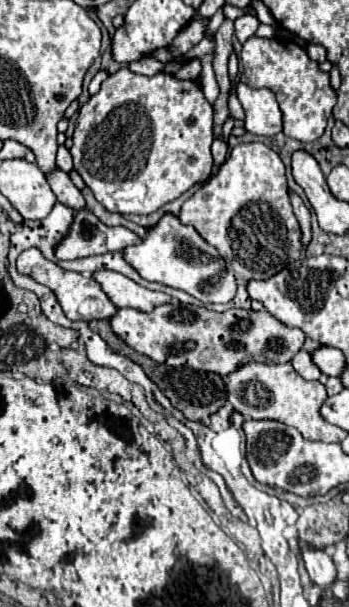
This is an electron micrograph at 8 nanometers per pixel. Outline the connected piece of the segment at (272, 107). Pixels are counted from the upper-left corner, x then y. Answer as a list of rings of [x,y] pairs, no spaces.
[[[238,83],[236,93],[244,107],[244,123],[250,133],[274,137],[282,131],[282,111],[270,89],[252,89],[246,83]]]

